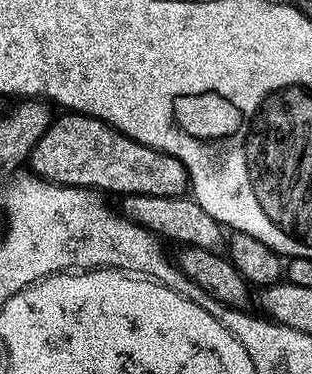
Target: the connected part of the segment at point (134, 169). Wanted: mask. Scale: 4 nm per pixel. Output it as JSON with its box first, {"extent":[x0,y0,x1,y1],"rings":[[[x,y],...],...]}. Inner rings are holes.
{"extent":[29,111,190,197],"rings":[[[72,111],[58,115],[51,119],[48,130],[44,130],[44,138],[40,138],[40,142],[36,142],[36,146],[30,151],[29,171],[41,180],[63,184],[66,188],[97,190],[102,194],[122,192],[123,197],[187,195],[190,175],[186,173],[185,166],[176,158],[128,138],[120,130],[116,130],[111,124],[105,124],[102,120]]]}

